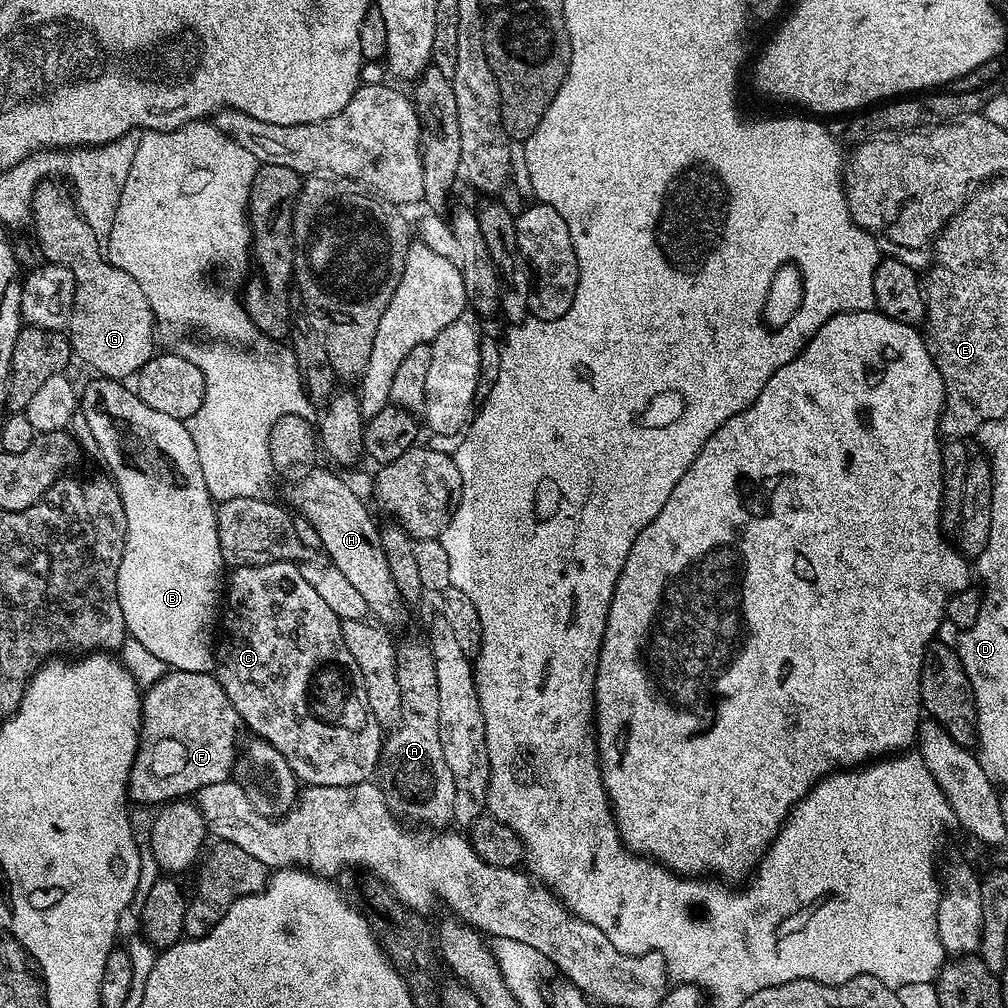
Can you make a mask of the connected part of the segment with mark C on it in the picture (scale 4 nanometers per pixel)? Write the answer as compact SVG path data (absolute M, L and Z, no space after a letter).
M274 561L272 564L254 565L249 568L238 568L231 573L232 581L226 584L226 608L228 613L223 613L222 628L224 624L224 637L218 640L218 663L214 672L220 681L220 685L226 690L230 702L236 708L237 717L256 731L255 735L272 744L285 758L292 763L292 769L297 777L305 785L311 786L354 786L355 784L367 784L373 779L376 772L376 763L382 760L382 736L380 740L380 728L382 722L370 710L370 698L366 698L366 682L362 678L362 670L358 670L358 662L354 662L350 650L344 641L344 629L342 621L322 602L322 597L314 591L314 586L302 578L299 567L295 563L286 561Z

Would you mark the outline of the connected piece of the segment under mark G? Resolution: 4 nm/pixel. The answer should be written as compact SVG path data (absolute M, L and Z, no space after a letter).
M56 180L40 183L33 196L31 219L42 258L47 263L66 265L74 274L74 306L66 329L73 355L105 379L121 381L133 377L156 352L156 319L141 286L130 274L109 263L97 236L63 183Z

